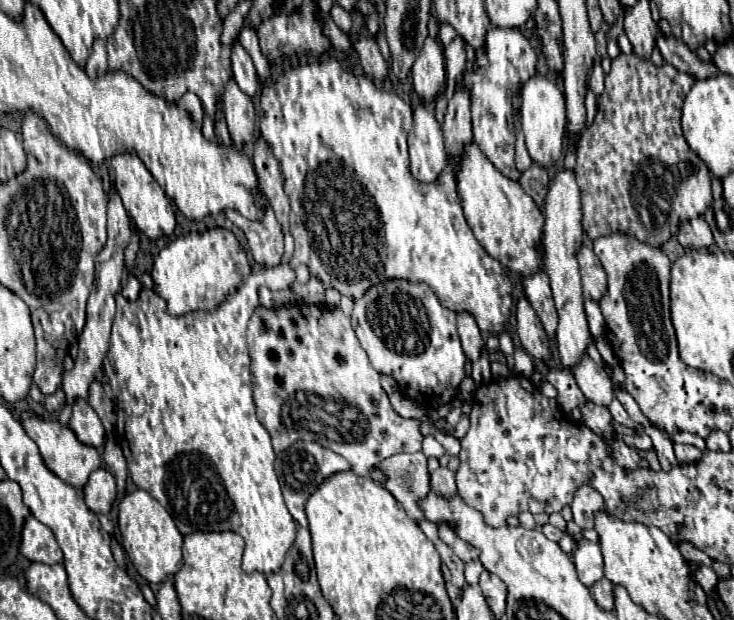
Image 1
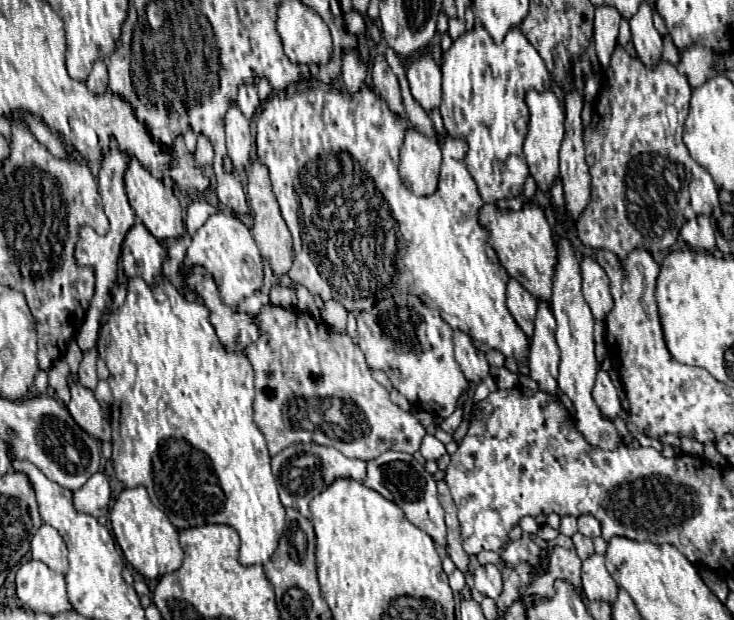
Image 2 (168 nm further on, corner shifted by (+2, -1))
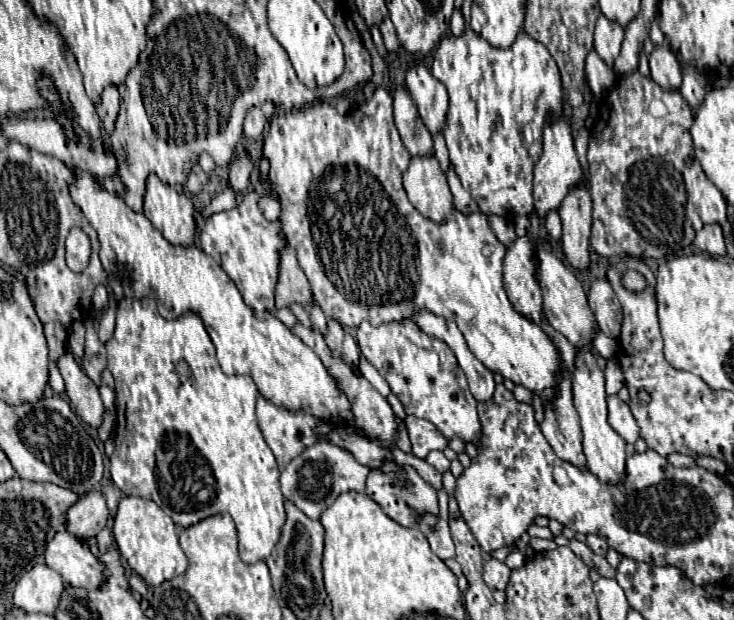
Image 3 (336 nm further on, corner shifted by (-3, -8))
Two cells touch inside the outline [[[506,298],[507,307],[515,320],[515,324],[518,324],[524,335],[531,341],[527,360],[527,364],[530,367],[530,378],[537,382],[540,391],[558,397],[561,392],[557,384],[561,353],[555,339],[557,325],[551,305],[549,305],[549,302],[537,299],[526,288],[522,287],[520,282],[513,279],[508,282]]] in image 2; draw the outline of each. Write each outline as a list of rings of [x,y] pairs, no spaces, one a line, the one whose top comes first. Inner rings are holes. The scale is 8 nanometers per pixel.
[[[510,279],[506,290],[506,302],[510,314],[530,340],[535,330],[535,319],[538,307],[537,297],[530,294],[517,280]]]
[[[539,300],[527,364],[530,378],[537,382],[540,391],[558,397],[561,392],[557,384],[561,353],[555,339],[556,327],[551,305]]]

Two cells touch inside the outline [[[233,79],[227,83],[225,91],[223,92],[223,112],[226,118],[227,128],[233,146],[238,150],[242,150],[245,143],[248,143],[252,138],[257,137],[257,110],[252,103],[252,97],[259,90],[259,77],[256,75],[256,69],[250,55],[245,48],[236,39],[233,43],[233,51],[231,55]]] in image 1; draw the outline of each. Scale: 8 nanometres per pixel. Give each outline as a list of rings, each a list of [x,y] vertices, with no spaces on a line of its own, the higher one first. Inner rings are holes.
[[[237,39],[233,43],[231,62],[234,81],[243,93],[246,93],[248,97],[254,97],[259,90],[259,77],[256,75],[250,55]]]
[[[234,78],[223,92],[223,112],[233,146],[242,150],[245,143],[257,137],[257,110],[252,98],[241,91]]]

